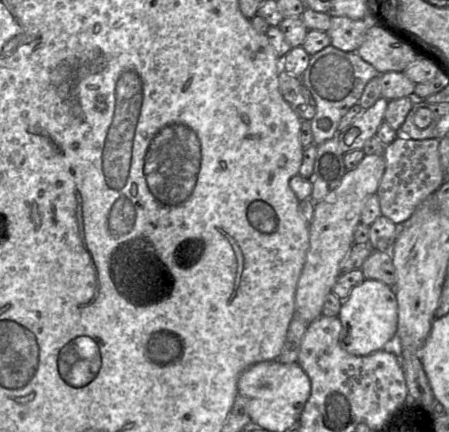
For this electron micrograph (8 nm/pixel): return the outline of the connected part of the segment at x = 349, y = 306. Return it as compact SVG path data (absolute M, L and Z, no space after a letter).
M364 279L342 301L338 314L341 322L339 344L354 356L366 356L391 348L397 330L398 305L394 289L379 280Z

